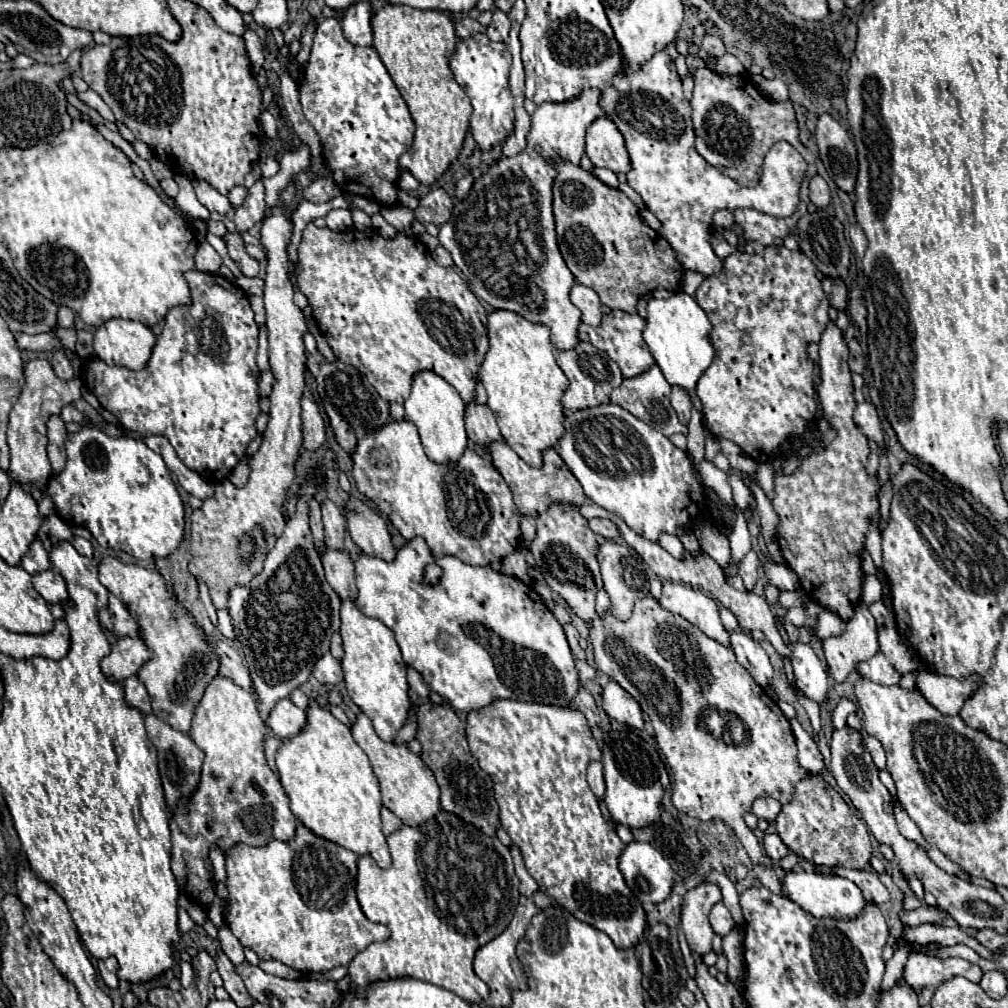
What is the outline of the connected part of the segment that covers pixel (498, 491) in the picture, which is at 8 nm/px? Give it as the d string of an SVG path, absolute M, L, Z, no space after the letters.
M404 419L392 421L390 425L378 429L378 433L358 441L352 459L352 475L360 493L372 499L378 505L378 509L384 515L388 515L388 519L404 539L424 537L434 557L454 555L470 565L490 565L502 561L506 555L518 549L522 513L514 505L510 487L502 479L502 475L474 451L466 449L462 459L456 463L436 465L430 459L426 459L416 425Z

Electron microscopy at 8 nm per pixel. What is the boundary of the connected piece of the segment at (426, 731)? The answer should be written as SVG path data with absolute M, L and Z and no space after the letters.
M424 701L416 707L416 739L422 743L420 759L434 773L440 787L440 807L452 815L458 815L462 821L474 825L484 835L494 837L500 827L498 803L494 797L494 783L486 771L478 765L478 759L470 753L464 721L456 715L454 709Z

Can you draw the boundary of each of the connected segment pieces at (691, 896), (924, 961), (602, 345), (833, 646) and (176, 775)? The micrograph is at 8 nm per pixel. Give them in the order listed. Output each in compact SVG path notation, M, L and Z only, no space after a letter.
M702 883L694 889L690 889L684 897L684 909L682 909L682 931L688 939L688 945L694 953L706 955L710 951L710 943L714 937L714 931L710 929L708 913L714 903L722 899L722 893L712 883Z
M912 953L902 973L904 983L912 987L912 991L918 995L920 1007L926 1007L930 1003L934 989L952 977L966 977L978 983L982 977L982 969L960 957L938 959L938 957L928 957L926 953Z
M612 311L610 315L604 315L604 319L598 327L590 327L590 325L582 323L578 329L578 335L580 335L580 341L588 341L596 349L606 351L610 355L610 359L614 359L618 363L624 377L636 377L636 375L648 371L656 363L652 353L648 351L648 345L642 339L644 325L646 323L640 315L630 315L624 311Z
M866 605L856 607L856 615L840 637L824 639L824 655L828 671L836 683L842 683L858 661L866 661L878 653L878 627Z
M152 713L146 715L144 723L146 723L146 731L148 731L150 741L158 749L158 761L160 761L158 765L160 765L160 777L162 777L164 797L166 797L168 809L174 811L176 803L180 801L180 797L190 797L190 793L194 793L194 789L198 787L198 777L200 777L204 753L194 745L190 735L172 729L168 723L160 721L156 715L152 715Z

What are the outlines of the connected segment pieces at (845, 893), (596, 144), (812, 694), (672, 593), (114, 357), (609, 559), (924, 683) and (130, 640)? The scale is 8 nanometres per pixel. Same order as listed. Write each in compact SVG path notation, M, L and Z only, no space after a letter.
M790 871L790 873L786 873L782 883L784 883L786 897L790 897L796 905L800 905L804 911L812 913L814 917L832 917L832 919L844 921L844 919L858 917L862 913L862 909L866 907L862 891L844 877L824 877L824 875L806 873L806 871Z
M598 117L588 127L586 155L596 167L608 167L614 173L626 173L630 169L624 137L610 117Z
M808 643L792 645L792 667L800 691L816 701L824 703L828 695L828 673Z
M666 581L662 597L658 599L664 609L682 615L692 625L702 629L708 637L730 647L730 633L724 629L720 619L720 603L700 591L694 591L690 585L680 585Z
M110 319L94 333L96 357L132 371L146 367L154 343L156 337L150 327L128 319Z
M606 541L604 545L600 545L598 549L598 563L600 563L600 573L602 573L602 581L604 581L604 591L608 593L610 601L612 601L612 611L614 617L618 621L626 621L632 615L634 603L646 595L650 595L650 585L644 573L644 565L640 555L628 547L628 545L620 545L616 541Z
M916 671L916 689L944 715L958 715L964 701L978 687L980 677L972 675L962 681L952 677L938 677L930 671Z
M122 637L116 641L116 645L112 645L110 655L100 661L100 669L108 679L124 681L136 675L142 663L146 663L150 657L152 653L138 637Z

